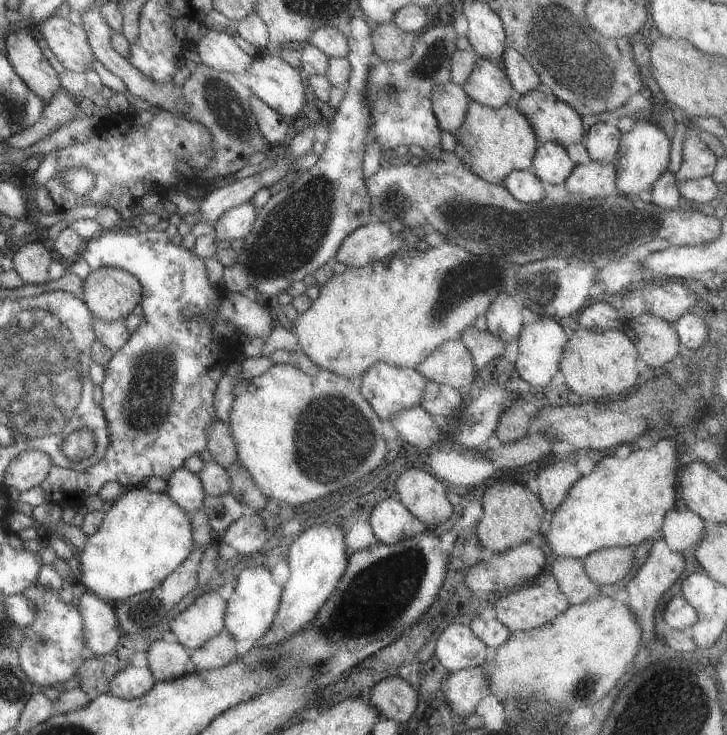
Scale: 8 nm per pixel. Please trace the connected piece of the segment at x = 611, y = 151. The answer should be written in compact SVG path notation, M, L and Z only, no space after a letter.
M613 120L610 122L598 121L591 124L584 133L582 143L591 161L607 164L613 162L615 158L620 136Z

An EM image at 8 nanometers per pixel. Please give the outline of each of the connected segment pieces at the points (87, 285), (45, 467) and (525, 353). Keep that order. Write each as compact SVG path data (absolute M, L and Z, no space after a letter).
M99 267L82 279L80 299L93 317L107 322L124 320L141 295L139 281L123 269Z
M31 449L21 451L5 467L3 489L13 486L21 492L37 487L47 476L51 465L49 456L44 452Z
M542 317L529 324L522 325L517 335L517 356L514 362L515 370L521 380L531 387L545 386L551 377L558 372L562 348L566 345L567 336L558 320L550 317Z

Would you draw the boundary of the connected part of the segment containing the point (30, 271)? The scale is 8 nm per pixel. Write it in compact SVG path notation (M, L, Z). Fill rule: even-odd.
M30 240L17 248L10 259L12 269L24 284L43 284L48 281L47 268L56 257L47 243L41 240Z

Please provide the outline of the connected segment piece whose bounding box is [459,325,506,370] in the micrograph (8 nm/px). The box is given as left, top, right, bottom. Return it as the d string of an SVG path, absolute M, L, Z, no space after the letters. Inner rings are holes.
M473 325L460 334L459 340L467 347L476 369L481 369L493 358L500 356L506 344L486 330L480 331Z

